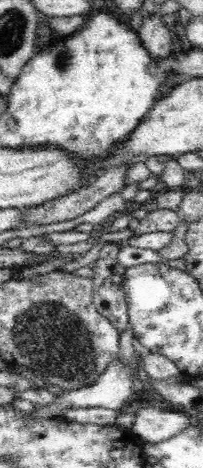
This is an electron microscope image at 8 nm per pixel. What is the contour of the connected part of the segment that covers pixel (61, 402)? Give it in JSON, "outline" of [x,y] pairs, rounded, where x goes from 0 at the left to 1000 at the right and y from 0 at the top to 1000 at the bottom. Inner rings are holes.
{"outline":[[[586,756],[532,778],[517,795],[488,801],[453,823],[379,833],[320,833],[276,844],[256,861],[182,868],[158,889],[167,893],[310,893],[315,874],[335,874],[335,870],[606,874],[616,857],[655,844],[660,810],[650,808],[645,780],[601,774],[581,763],[591,763]]]}

